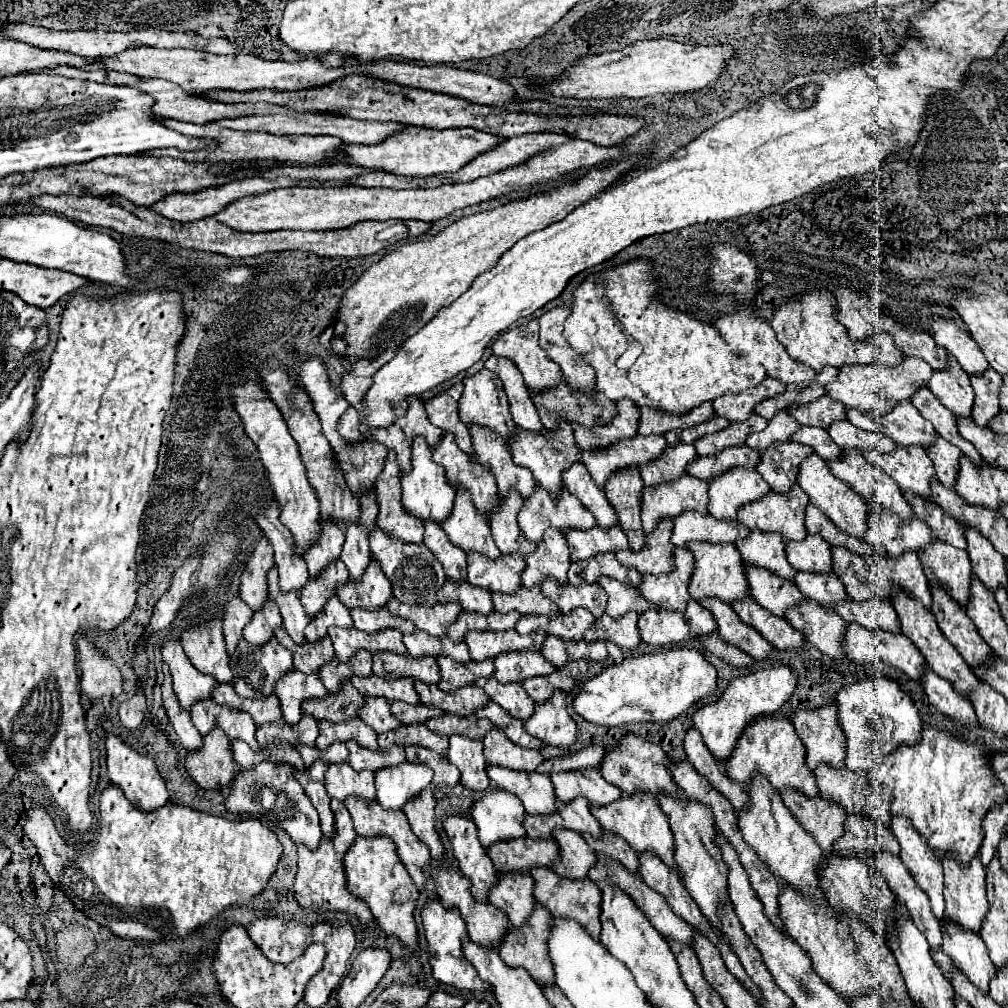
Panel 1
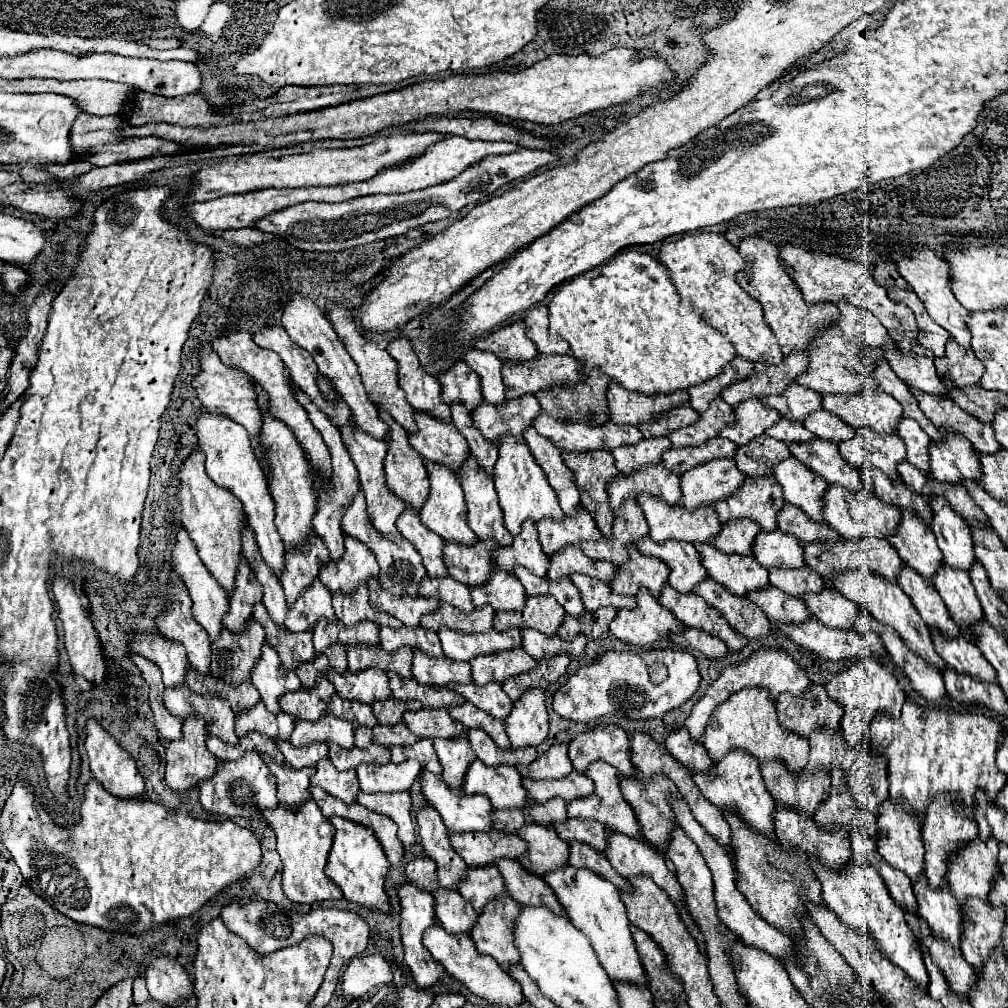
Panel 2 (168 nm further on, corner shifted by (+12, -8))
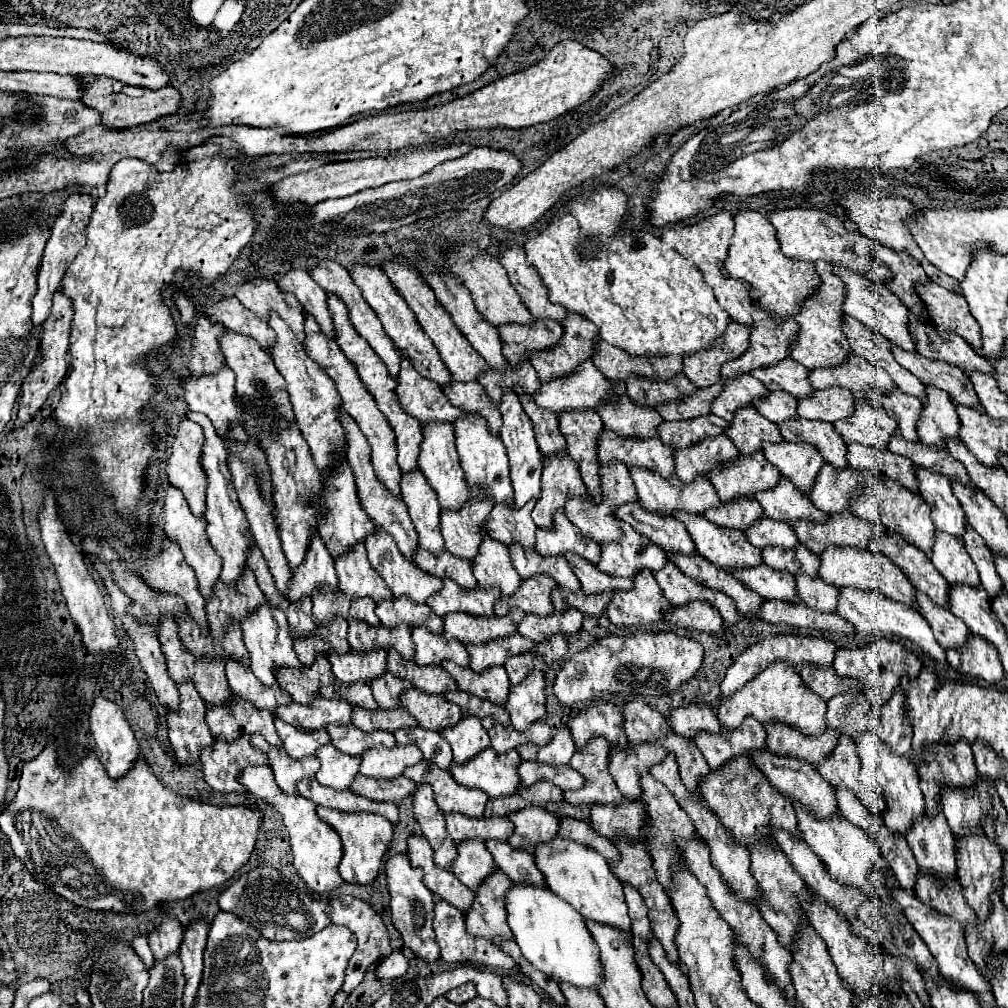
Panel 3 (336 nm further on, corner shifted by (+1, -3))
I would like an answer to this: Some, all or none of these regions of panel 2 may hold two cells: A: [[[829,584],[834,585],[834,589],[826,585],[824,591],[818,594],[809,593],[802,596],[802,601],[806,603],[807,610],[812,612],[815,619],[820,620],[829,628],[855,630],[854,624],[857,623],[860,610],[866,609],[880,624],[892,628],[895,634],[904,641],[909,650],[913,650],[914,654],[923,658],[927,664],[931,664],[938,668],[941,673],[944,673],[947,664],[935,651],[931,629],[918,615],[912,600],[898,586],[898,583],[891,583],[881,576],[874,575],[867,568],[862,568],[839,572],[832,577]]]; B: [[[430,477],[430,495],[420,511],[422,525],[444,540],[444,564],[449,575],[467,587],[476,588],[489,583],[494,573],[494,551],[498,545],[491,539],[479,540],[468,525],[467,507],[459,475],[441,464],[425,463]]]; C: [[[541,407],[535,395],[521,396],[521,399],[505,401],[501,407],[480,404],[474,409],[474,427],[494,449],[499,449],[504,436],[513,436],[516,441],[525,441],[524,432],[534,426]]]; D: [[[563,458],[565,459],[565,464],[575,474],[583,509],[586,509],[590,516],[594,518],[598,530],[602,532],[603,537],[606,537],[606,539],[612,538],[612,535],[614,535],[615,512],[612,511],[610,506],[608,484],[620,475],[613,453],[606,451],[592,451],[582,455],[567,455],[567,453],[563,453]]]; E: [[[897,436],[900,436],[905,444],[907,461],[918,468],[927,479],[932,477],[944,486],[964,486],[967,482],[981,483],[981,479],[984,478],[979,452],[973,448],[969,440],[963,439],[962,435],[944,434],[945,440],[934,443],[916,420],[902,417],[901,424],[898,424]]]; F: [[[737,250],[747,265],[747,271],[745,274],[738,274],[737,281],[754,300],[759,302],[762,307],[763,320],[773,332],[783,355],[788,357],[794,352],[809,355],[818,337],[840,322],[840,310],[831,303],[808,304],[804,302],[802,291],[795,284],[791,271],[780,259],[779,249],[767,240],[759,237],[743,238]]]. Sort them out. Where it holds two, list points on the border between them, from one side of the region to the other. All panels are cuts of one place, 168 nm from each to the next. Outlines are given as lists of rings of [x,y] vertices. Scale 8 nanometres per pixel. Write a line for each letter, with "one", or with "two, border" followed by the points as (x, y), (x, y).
A: two, border (834, 589), (851, 599), (861, 608)
B: two, border (479, 540), (476, 540), (471, 545), (464, 545), (454, 541), (447, 541), (445, 543)
C: one
D: one
E: two, border (931, 441), (928, 449), (931, 476)
F: one

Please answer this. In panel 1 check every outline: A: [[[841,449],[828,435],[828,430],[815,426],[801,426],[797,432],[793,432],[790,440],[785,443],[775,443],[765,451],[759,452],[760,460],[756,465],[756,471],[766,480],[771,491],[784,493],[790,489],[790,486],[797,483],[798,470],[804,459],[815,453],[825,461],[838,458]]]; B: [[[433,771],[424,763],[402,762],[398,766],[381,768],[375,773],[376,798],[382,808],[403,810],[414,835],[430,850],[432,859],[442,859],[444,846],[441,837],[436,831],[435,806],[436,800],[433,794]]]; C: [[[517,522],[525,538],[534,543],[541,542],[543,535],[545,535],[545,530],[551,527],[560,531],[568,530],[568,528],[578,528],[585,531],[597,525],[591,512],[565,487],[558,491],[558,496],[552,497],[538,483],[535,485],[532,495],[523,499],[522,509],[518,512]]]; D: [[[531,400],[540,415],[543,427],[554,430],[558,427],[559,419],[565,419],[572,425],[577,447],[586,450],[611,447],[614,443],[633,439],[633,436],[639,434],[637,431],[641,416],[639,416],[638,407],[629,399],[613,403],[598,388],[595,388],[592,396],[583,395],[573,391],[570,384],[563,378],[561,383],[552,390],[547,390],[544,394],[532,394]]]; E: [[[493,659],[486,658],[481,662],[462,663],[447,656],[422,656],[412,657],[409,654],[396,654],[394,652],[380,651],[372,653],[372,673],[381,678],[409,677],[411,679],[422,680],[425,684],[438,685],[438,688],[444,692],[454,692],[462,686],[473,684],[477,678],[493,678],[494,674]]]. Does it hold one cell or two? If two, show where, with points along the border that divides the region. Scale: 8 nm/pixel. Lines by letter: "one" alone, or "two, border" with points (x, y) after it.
A: two, border (790, 439), (807, 445), (814, 452)
B: two, border (431, 786), (426, 785), (402, 809)
C: one
D: two, border (616, 403), (615, 414), (608, 422), (596, 426), (586, 426), (579, 422), (570, 422)
E: two, border (436, 658), (435, 660), (439, 668), (438, 684)

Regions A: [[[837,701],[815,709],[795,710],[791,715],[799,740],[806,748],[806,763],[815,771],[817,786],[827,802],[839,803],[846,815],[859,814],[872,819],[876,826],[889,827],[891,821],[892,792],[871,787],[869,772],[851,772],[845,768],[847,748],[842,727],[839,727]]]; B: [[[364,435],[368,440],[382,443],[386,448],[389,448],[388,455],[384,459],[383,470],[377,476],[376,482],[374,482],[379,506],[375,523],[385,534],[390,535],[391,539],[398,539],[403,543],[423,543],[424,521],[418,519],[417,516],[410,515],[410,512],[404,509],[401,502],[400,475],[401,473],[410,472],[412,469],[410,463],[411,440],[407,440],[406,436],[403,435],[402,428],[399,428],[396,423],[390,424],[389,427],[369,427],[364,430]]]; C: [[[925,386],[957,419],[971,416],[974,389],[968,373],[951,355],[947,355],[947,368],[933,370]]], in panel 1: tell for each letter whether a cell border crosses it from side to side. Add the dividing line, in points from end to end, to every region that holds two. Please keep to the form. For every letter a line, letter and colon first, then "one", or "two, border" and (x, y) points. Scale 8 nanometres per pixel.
A: two, border (844, 767), (834, 767), (827, 763), (821, 763), (815, 771)
B: two, border (389, 449), (391, 448), (395, 452), (400, 473)
C: one

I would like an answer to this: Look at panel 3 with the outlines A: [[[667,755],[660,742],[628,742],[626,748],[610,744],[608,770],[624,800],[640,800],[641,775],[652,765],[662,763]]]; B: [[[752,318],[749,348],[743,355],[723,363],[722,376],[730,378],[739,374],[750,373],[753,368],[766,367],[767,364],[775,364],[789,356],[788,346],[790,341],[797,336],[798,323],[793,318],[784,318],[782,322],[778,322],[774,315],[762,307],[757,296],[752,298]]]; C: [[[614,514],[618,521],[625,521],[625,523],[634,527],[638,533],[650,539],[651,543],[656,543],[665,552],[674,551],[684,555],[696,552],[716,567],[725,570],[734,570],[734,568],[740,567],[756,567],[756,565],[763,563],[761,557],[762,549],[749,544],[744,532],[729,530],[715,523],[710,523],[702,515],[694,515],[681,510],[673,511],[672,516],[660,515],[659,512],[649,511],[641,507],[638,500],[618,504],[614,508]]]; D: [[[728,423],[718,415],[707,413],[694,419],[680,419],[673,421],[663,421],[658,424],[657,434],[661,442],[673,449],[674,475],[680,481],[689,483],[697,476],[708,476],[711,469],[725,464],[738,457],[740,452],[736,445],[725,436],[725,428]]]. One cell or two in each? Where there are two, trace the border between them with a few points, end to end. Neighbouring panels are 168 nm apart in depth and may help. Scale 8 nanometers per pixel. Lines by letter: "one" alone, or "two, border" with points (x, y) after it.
A: one
B: one
C: two, border (671, 516), (684, 526), (696, 551)
D: two, border (723, 434), (704, 436), (691, 444), (673, 450)

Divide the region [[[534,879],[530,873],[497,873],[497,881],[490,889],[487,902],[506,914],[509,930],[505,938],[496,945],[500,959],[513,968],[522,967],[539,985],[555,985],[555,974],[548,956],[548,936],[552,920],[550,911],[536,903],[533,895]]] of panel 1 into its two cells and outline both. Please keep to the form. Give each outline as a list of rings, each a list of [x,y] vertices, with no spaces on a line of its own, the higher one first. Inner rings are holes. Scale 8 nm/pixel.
[[[497,873],[497,881],[490,889],[487,902],[506,914],[510,926],[519,927],[534,911],[533,890],[534,879],[530,873]]]
[[[535,903],[534,911],[522,926],[510,926],[505,938],[496,945],[500,959],[513,968],[522,967],[539,985],[555,985],[555,974],[548,956],[548,936],[552,920],[550,911]]]

